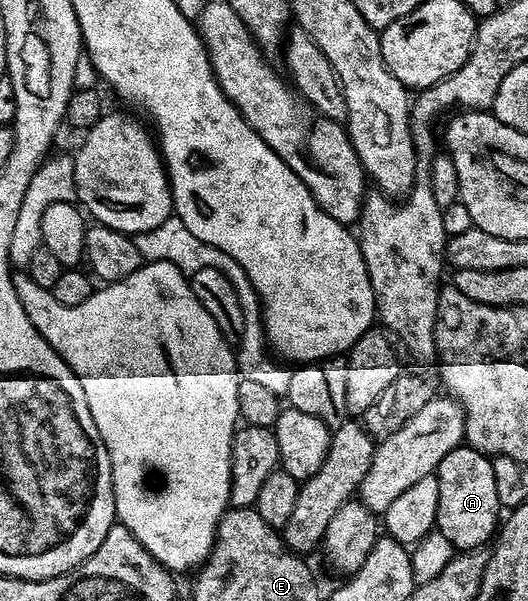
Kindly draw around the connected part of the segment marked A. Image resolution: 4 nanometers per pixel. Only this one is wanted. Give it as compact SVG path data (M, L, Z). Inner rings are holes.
M459 446L444 454L436 475L440 486L440 502L436 506L434 519L436 531L444 534L444 538L448 538L448 542L452 542L456 550L478 550L489 545L500 528L500 505L496 498L496 474L492 474L491 457L477 452L475 448Z

